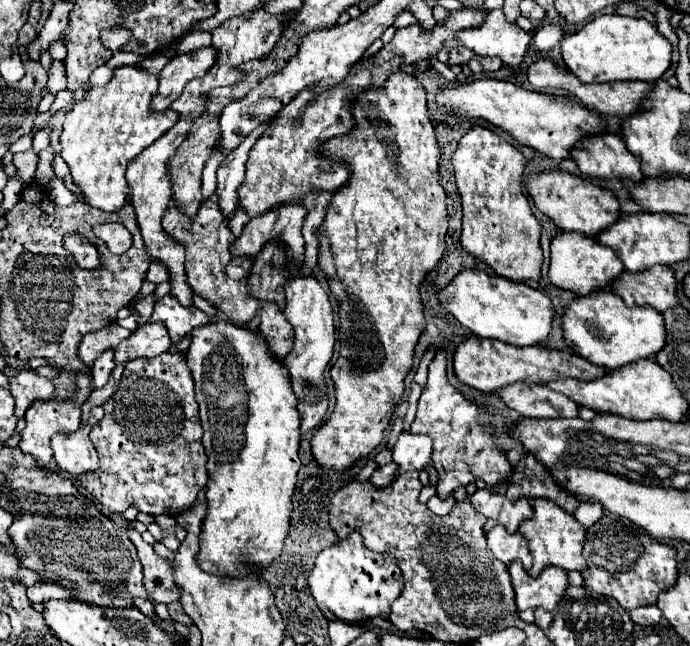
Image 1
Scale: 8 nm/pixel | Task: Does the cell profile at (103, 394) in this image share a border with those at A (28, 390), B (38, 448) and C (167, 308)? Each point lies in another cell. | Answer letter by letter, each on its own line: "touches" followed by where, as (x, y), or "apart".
A: apart
B: touches (83, 404)
C: apart

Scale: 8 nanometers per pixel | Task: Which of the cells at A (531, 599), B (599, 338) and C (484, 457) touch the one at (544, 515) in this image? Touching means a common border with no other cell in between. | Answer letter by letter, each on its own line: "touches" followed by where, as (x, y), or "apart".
A: touches (546, 568)
B: apart
C: apart

